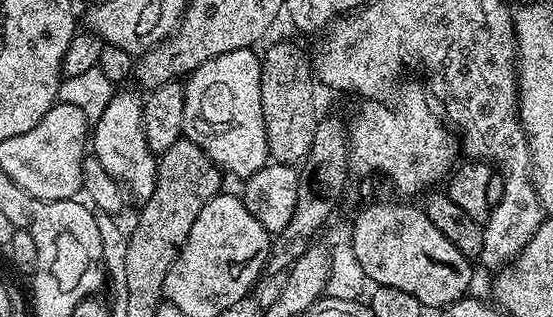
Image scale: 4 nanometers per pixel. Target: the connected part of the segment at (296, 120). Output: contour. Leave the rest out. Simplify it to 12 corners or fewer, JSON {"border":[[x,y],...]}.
{"border":[[289,40],[260,53],[269,155],[305,159],[319,119],[315,73]]}

